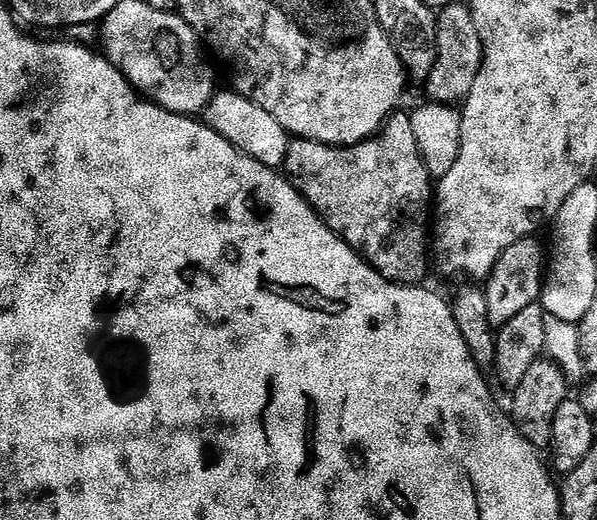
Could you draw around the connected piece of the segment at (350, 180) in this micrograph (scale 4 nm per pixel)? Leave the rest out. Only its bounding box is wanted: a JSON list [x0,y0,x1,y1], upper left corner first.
[286,111,433,285]

